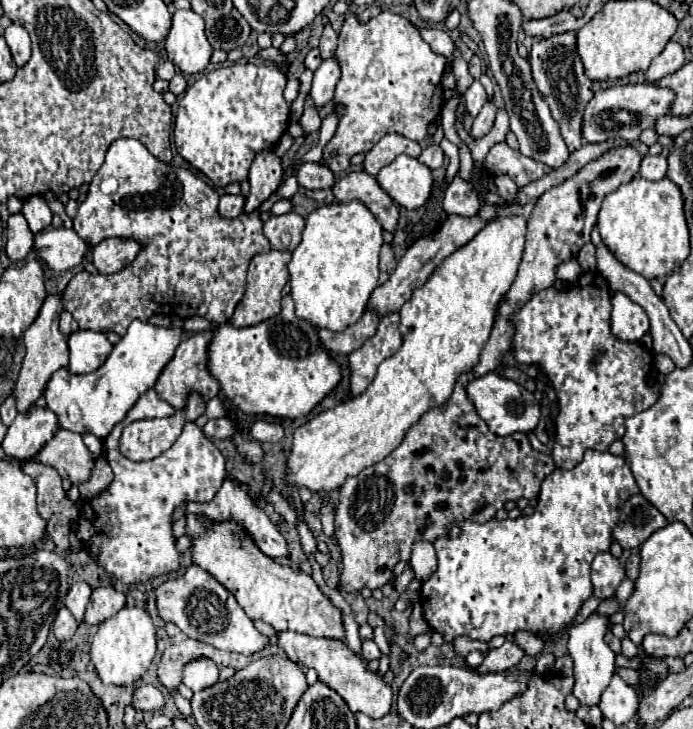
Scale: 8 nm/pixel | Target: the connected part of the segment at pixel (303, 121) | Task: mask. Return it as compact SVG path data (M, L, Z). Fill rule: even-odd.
M306 95L306 99L304 99L304 113L300 117L300 125L302 125L302 129L304 129L306 135L310 135L312 131L320 129L320 115L318 115L318 111L316 111L310 95Z

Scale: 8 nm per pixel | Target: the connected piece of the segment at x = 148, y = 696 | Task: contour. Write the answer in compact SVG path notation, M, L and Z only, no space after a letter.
M140 683L132 693L132 707L142 711L158 711L164 707L164 695L154 685Z

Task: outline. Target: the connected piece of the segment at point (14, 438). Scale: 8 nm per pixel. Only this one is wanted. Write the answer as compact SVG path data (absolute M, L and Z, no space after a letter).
M32 407L28 413L18 413L2 441L2 451L14 461L32 459L58 431L58 417L50 409Z

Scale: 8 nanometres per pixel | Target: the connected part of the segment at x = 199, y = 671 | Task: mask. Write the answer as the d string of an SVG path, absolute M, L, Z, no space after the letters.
M208 657L192 659L182 669L182 683L192 691L202 691L206 687L212 687L218 681L218 665Z

